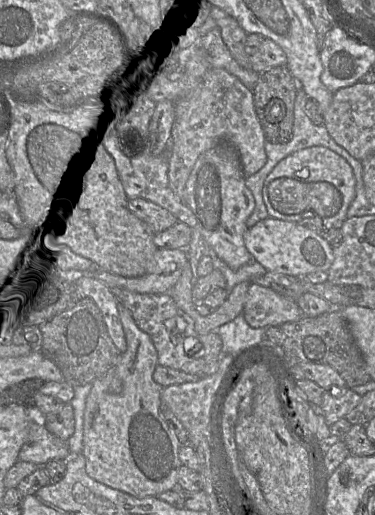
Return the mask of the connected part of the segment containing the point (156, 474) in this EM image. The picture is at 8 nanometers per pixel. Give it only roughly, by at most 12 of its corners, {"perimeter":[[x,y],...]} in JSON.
{"perimeter":[[118,302],[123,389],[92,382],[82,454],[136,498],[177,487],[150,336]]}

